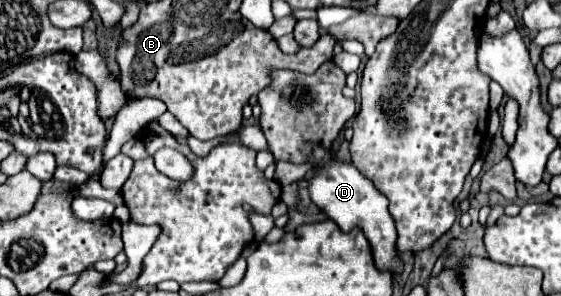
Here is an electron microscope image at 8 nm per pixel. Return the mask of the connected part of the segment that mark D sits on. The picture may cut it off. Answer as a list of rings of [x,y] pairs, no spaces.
[[[321,146],[313,148],[313,154],[309,158],[311,162],[323,162],[323,168],[313,176],[311,184],[309,184],[309,194],[311,200],[327,212],[327,216],[339,224],[341,230],[349,232],[353,228],[361,228],[371,244],[373,250],[373,258],[375,258],[375,266],[381,272],[389,272],[393,276],[403,272],[403,260],[399,258],[399,250],[397,250],[397,230],[393,224],[393,218],[387,210],[387,198],[375,190],[375,186],[371,184],[371,180],[367,180],[365,176],[359,174],[359,170],[353,164],[341,164],[335,162],[331,158],[331,154],[327,150],[321,150]]]

